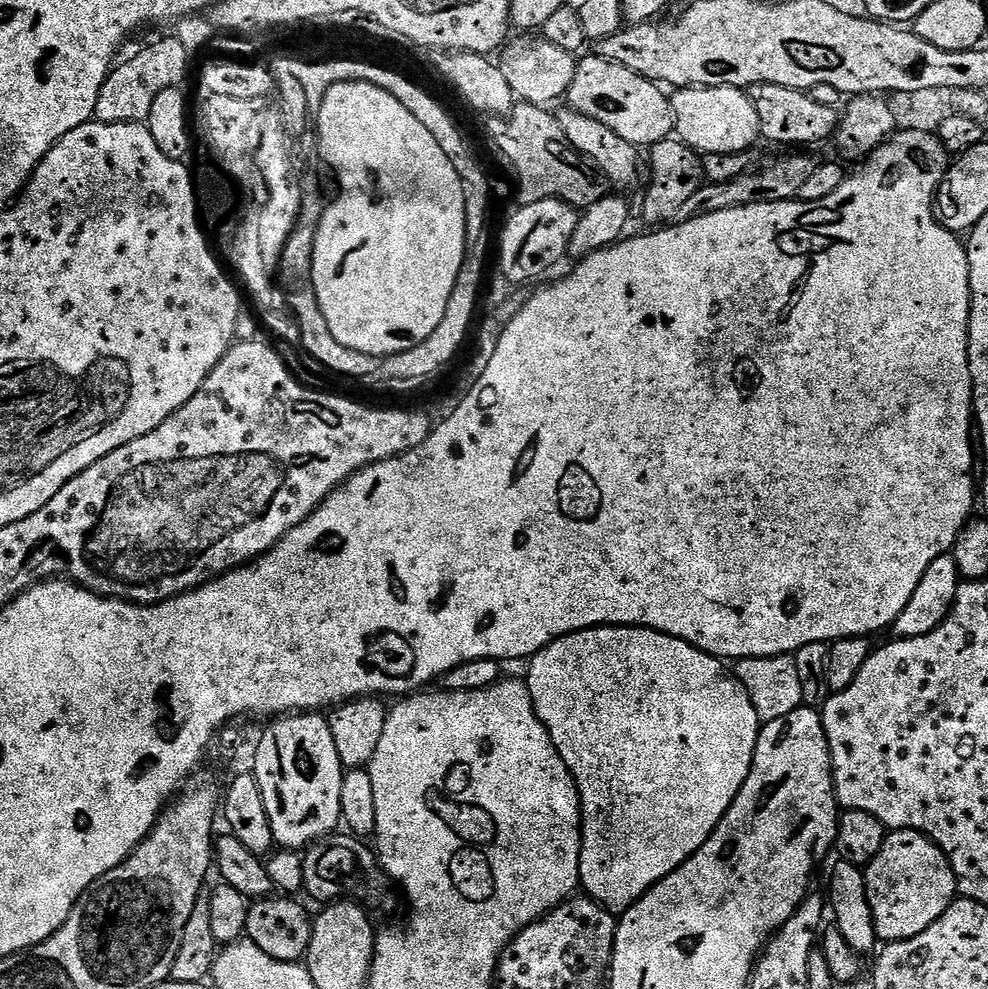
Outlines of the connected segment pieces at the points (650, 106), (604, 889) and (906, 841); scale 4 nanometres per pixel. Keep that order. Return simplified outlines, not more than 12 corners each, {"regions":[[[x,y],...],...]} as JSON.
{"regions":[[[585,55],[574,110],[637,146],[669,139],[669,93],[626,66]],[[601,626],[526,683],[580,795],[580,882],[623,910],[752,769],[723,659]],[[885,835],[863,869],[880,942],[909,940],[957,899],[928,836]]]}

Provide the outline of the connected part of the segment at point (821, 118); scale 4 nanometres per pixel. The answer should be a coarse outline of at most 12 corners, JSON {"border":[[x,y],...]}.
{"border":[[750,89],[761,137],[831,141],[841,113],[805,89]]}

